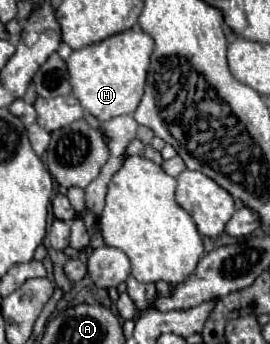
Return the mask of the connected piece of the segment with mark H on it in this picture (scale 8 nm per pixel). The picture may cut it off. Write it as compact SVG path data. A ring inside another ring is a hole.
M130 29L112 35L100 43L94 43L90 47L72 51L66 65L68 65L74 97L78 97L80 105L88 113L92 113L98 121L108 121L118 115L134 113L144 93L144 81L146 81L152 49L154 49L154 41L148 33Z

